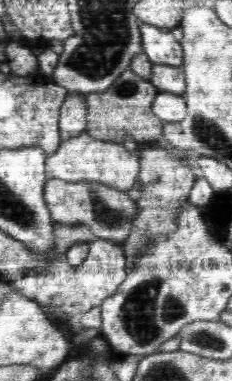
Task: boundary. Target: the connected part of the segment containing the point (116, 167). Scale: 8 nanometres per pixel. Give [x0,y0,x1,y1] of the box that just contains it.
[45,131,139,191]

